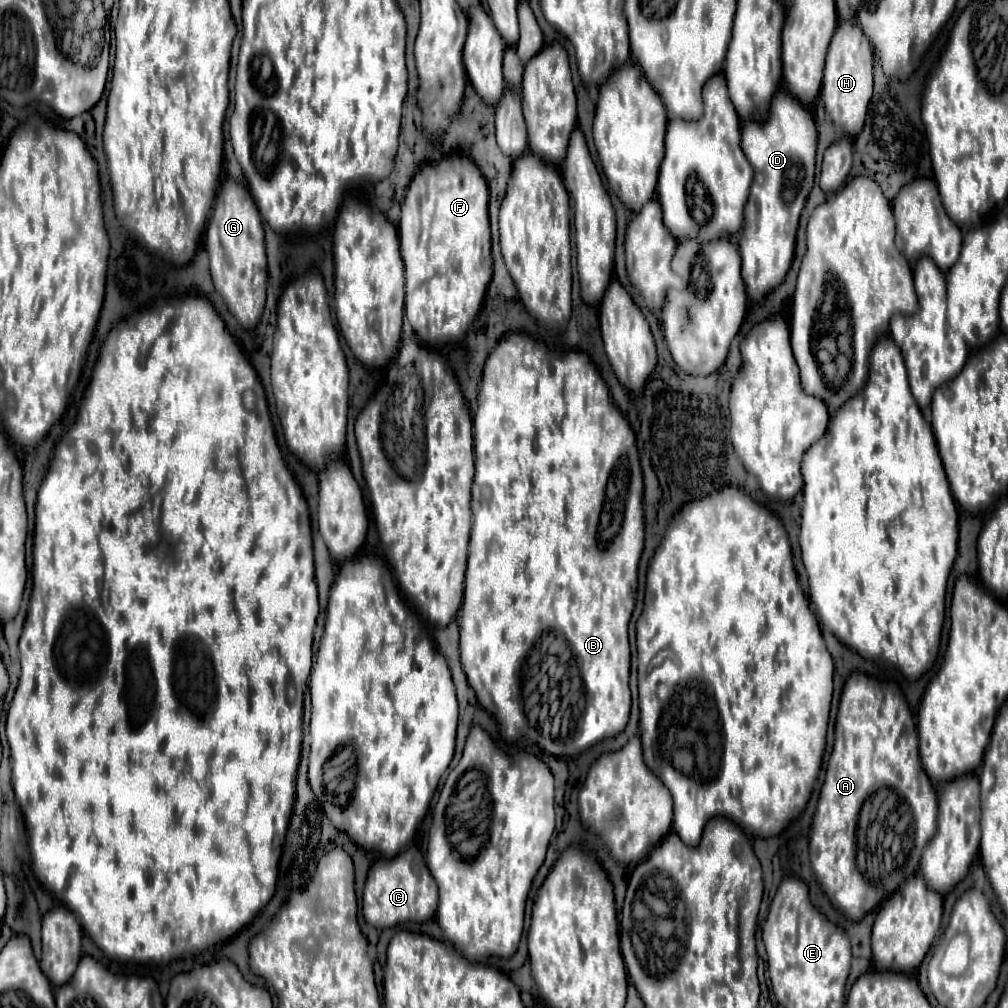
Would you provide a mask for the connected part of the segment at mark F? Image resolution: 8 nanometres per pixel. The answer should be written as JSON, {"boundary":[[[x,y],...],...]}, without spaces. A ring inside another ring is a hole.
{"boundary":[[[453,153],[439,163],[427,161],[417,169],[401,205],[399,239],[405,263],[405,309],[409,325],[423,345],[431,345],[433,341],[459,343],[467,333],[469,323],[475,319],[491,281],[489,185],[473,159]]]}

